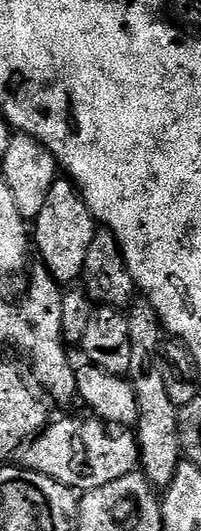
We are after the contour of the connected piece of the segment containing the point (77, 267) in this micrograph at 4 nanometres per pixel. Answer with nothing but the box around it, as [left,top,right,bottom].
[34,179,98,287]

